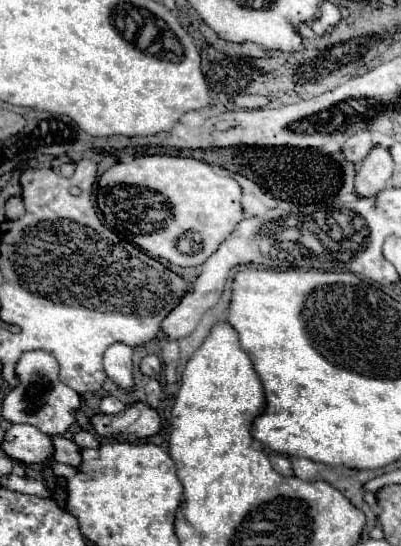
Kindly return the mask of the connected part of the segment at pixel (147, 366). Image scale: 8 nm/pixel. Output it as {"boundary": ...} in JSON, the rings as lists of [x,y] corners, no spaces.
{"boundary":[[[146,355],[146,357],[142,359],[140,369],[142,369],[142,373],[144,373],[144,375],[154,377],[154,375],[158,375],[158,373],[162,371],[162,363],[160,363],[160,359],[158,359],[156,355]]]}

